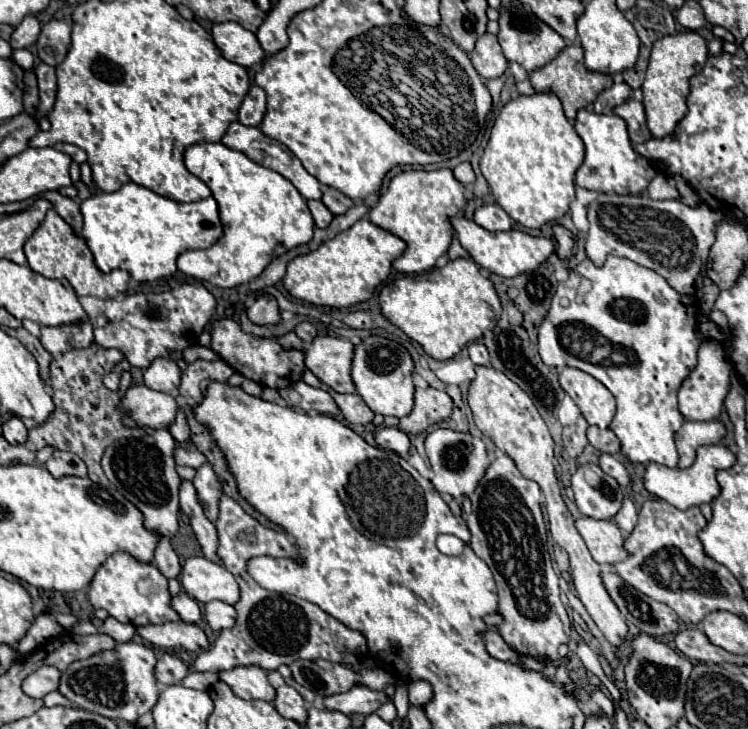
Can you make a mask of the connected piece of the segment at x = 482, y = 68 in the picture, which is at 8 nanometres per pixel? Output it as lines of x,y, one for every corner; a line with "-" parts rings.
485,33
475,43
475,49
471,53
471,61
473,61
473,55
475,55
475,69
485,79
501,77
507,69
507,59
501,51
501,45
499,45
497,37
491,33

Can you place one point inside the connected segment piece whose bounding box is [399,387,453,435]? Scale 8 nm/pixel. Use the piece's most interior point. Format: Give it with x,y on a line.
431,406

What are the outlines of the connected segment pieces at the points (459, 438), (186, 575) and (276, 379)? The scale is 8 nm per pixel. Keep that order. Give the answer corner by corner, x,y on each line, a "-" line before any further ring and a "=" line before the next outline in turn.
453,429
431,431
425,439
425,453
429,457
431,471
433,471
431,483
435,485
435,489
439,493
449,493
455,499
469,497
475,491
477,483
481,481
481,477
485,475
485,471
491,463
489,455
487,455
487,447
479,437
473,437
471,433
453,431
=
189,557
181,571
183,589
197,601
207,603
213,599
235,605
239,599
239,585
235,577
221,565
205,557
=
219,319
211,327
211,349
229,363
237,373
243,377
271,389
285,389
297,383
303,377
305,363
303,363
303,351
299,349
283,349
277,339
267,337
255,337
251,333
245,333
239,323
233,319

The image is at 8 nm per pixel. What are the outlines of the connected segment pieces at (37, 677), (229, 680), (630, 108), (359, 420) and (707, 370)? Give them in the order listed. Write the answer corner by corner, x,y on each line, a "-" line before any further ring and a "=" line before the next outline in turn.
43,665
43,667
39,667
39,671
31,673
23,681
23,691
29,697
45,697
49,691
55,691
57,689
59,677
61,677
61,671
57,667
=
235,667
229,671
221,671
219,679
225,681
235,695
241,699
263,699
271,701
275,697
275,689
267,681
267,675
261,667
=
627,99
619,107
615,107
615,115
619,115
627,123
629,137
633,143
645,143
647,139
651,139
651,131
645,119
645,107
641,101
=
329,391
335,403
339,405
343,417
353,425
367,425
373,421
373,411
367,407
367,403
361,399
361,395
341,395
337,391
=
701,343
697,355
697,367
683,381
679,389
679,411
687,421
711,421
717,419
723,409
723,399
727,395
729,383
729,361
727,353
719,343

